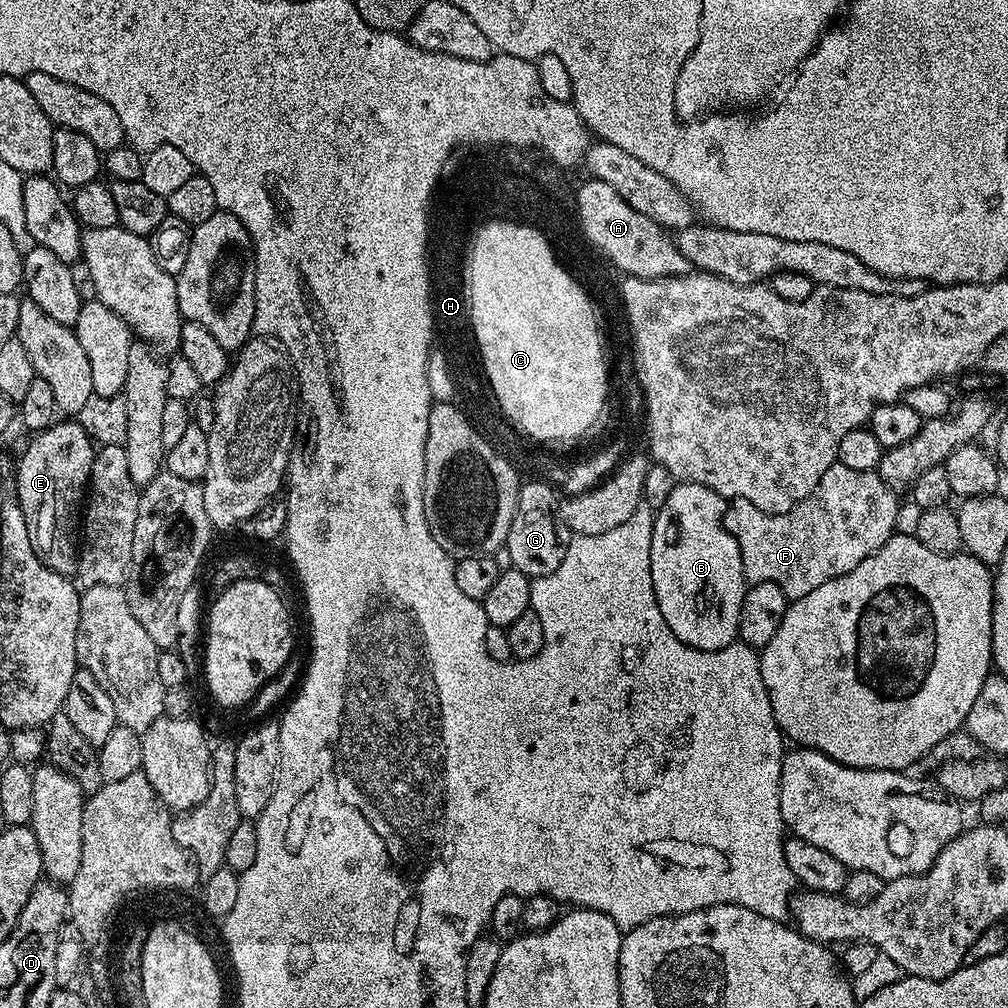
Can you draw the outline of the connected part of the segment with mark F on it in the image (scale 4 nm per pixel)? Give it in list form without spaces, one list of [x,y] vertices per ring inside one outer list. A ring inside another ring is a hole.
[[[835,463],[822,474],[824,488],[832,488],[832,500],[836,500],[836,512],[840,512],[840,504],[844,504],[844,532],[836,536],[836,532],[828,532],[828,516],[791,516],[788,512],[770,514],[758,510],[754,502],[746,502],[746,498],[731,501],[724,509],[724,525],[726,530],[738,542],[740,561],[744,571],[745,581],[749,585],[758,582],[774,582],[782,594],[786,594],[789,601],[802,598],[802,594],[810,594],[822,582],[830,582],[830,578],[838,578],[846,574],[844,568],[854,570],[858,562],[870,558],[897,531],[896,528],[896,500],[897,493],[890,491],[886,482],[882,482],[879,471],[850,470],[850,466]],[[836,540],[844,540],[844,560],[828,560],[832,552],[836,552]]]

